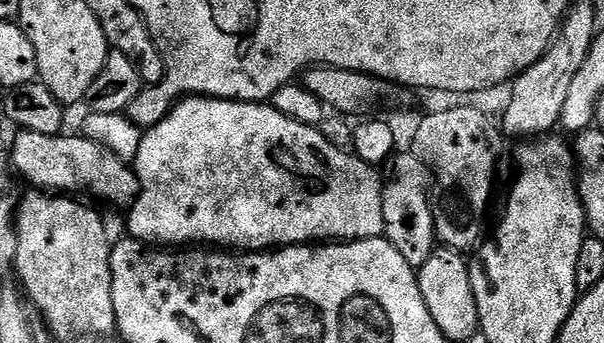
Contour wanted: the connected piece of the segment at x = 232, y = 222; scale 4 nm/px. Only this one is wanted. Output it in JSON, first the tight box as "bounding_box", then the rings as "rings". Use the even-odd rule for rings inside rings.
{"bounding_box":[128,96,386,252],"rings":[[[187,96],[170,109],[170,114],[160,124],[145,131],[138,154],[134,157],[132,169],[136,175],[136,197],[129,207],[128,234],[131,238],[162,248],[182,248],[187,244],[209,244],[214,248],[233,248],[238,252],[269,252],[284,246],[305,246],[326,244],[331,240],[356,242],[360,238],[381,238],[386,232],[384,216],[383,183],[378,182],[375,167],[362,162],[357,156],[336,148],[322,134],[321,129],[305,126],[280,112],[273,104],[266,102],[237,102],[227,98],[204,98]]]}

